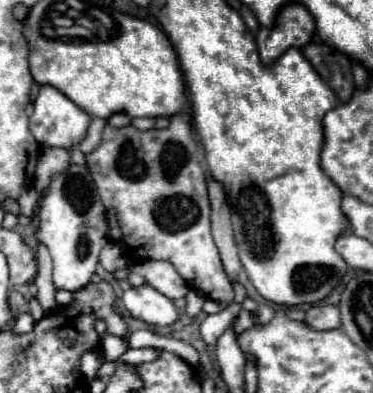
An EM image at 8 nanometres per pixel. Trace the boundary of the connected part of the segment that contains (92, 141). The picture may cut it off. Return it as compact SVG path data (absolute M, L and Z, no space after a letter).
M93 118L93 120L91 120L85 140L79 142L79 150L81 150L83 154L89 154L91 150L95 150L95 148L99 146L99 142L101 142L101 132L103 132L103 126L105 126L105 124L107 124L107 122L101 120L101 118Z

